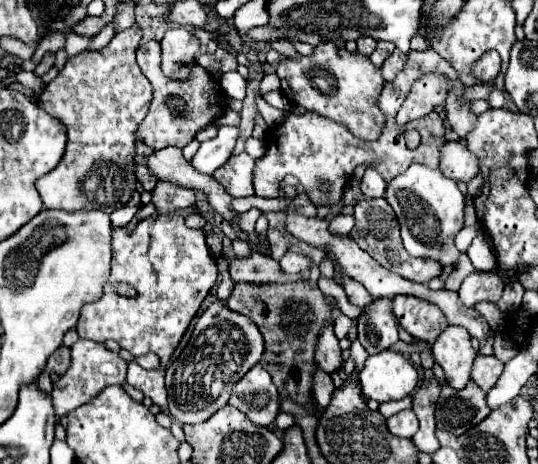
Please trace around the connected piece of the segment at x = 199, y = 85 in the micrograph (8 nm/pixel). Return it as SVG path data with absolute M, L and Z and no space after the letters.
M147 41L145 45L141 45L137 49L137 63L139 63L143 75L153 85L153 103L149 107L145 121L137 129L137 137L151 149L157 151L157 149L163 149L169 145L183 149L187 143L193 141L193 137L199 129L211 125L211 121L215 121L225 111L227 97L225 97L223 89L217 87L213 77L203 67L193 65L191 77L187 77L187 81L169 79L161 71L161 47L157 41Z

